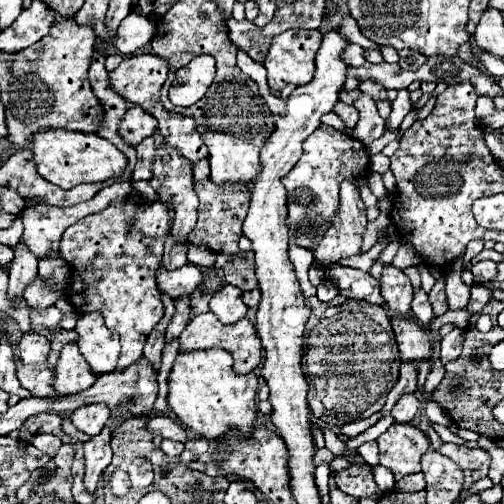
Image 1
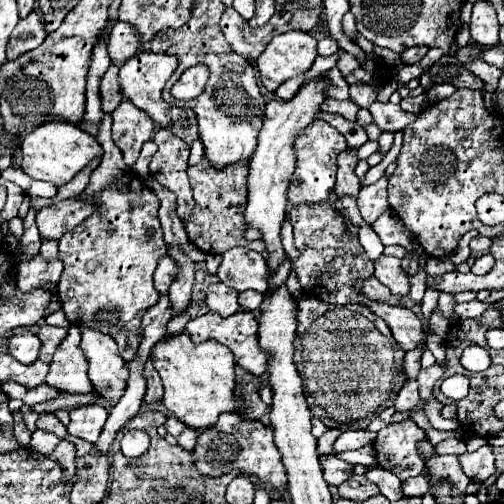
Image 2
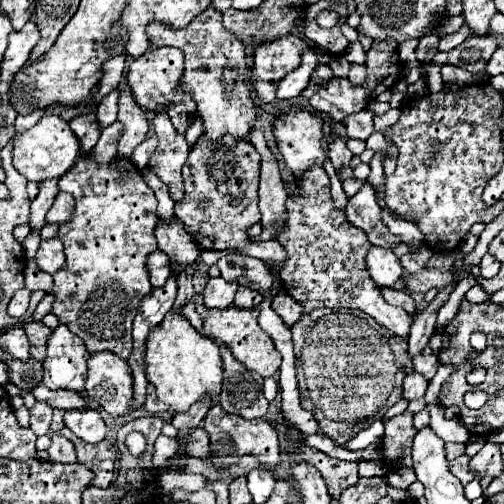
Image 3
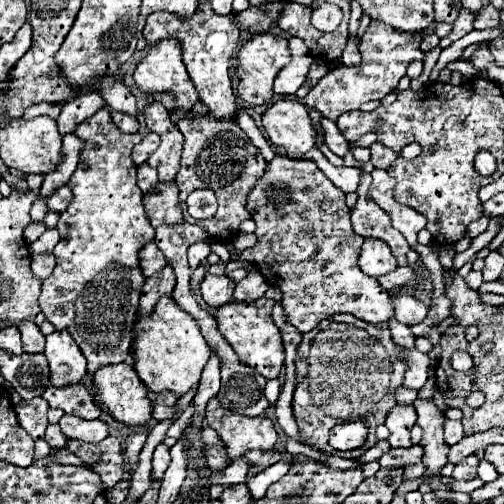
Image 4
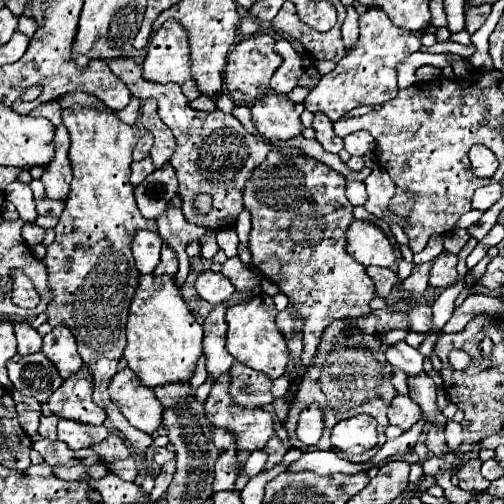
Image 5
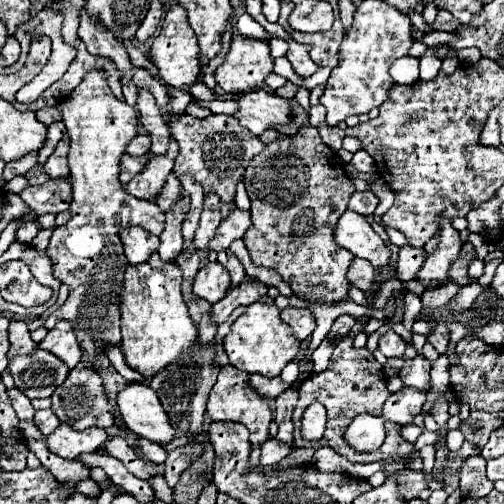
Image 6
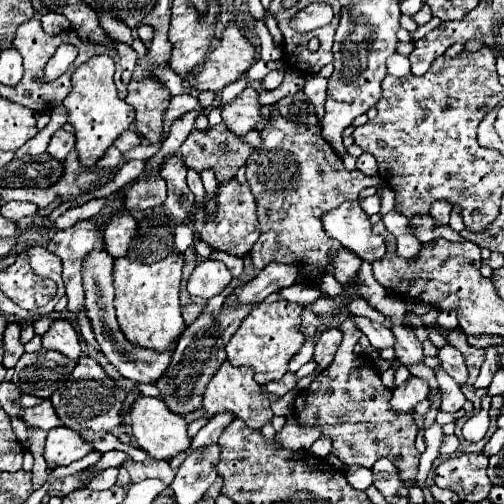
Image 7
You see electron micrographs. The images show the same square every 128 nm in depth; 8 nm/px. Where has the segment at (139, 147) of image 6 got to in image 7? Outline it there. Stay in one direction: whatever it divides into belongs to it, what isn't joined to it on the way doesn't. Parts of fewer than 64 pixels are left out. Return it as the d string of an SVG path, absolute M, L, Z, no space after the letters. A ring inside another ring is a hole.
M126 130L124 136L120 136L120 140L116 140L114 146L116 146L120 152L128 152L128 150L140 146L140 144L142 144L142 138L140 138L134 130Z

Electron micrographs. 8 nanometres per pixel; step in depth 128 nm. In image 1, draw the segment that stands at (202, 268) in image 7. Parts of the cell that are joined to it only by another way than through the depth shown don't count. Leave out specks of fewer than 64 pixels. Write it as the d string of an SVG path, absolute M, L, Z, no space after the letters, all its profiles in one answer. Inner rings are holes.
M226 284L212 296L210 310L222 324L232 324L246 318L248 306L242 302L242 290Z

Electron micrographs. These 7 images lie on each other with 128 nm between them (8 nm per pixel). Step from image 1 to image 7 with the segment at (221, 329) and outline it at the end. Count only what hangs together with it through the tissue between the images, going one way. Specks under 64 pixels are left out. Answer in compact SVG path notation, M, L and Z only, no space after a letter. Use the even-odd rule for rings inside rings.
M278 294L268 296L260 304L256 304L250 314L242 320L236 334L230 338L226 346L228 362L232 366L246 366L254 370L254 380L258 384L266 384L270 380L280 380L288 372L290 358L300 350L304 344L304 334L298 330L300 326L300 314L302 308L298 304L292 304L288 300L282 300Z

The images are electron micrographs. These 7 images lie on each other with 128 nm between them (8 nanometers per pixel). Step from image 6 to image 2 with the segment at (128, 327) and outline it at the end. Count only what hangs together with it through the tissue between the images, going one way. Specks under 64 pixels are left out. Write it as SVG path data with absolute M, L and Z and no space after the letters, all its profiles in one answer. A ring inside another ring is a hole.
M182 332L170 340L160 340L152 348L152 358L164 384L162 404L186 426L204 430L212 428L222 412L242 414L240 408L244 408L244 404L236 402L236 362L226 346L216 340L192 344L190 336Z

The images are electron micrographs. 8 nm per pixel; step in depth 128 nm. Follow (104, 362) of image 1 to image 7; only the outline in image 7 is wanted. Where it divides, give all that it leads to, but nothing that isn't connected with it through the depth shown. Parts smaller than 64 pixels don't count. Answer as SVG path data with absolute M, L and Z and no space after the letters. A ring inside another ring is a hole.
M138 396L134 400L134 404L130 406L130 426L132 426L132 434L138 442L138 446L142 450L146 450L152 458L158 460L170 460L172 456L176 456L178 452L184 452L190 446L190 438L186 434L186 420L174 412L168 410L168 406L160 400L160 398L152 398L152 396Z

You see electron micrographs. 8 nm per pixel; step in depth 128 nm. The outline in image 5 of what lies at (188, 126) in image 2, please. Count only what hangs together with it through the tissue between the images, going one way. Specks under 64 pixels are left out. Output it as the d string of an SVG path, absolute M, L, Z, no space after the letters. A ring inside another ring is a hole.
M168 20L162 24L162 28L152 36L150 40L150 46L148 46L148 54L142 62L142 76L150 82L156 82L156 84L168 84L168 82L176 82L180 84L182 92L186 98L190 98L188 102L196 100L200 96L198 88L196 88L196 82L190 74L190 60L188 60L188 36L186 36L186 30L176 22L176 20Z

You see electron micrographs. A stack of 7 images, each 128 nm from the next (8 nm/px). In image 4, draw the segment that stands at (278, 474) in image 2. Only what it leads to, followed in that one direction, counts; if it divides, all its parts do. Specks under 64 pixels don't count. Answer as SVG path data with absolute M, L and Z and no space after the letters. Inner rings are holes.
M216 398L208 402L206 422L214 428L226 446L228 458L238 458L248 450L272 450L278 434L266 416L248 418L220 406Z

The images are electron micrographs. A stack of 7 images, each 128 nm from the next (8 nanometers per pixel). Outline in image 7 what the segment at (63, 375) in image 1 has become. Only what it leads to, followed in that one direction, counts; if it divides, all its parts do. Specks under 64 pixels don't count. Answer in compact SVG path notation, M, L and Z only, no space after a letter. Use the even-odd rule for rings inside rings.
M54 318L48 332L42 336L42 348L58 350L58 352L62 352L64 356L68 356L74 362L80 358L80 352L82 352L80 336L72 328L68 318Z

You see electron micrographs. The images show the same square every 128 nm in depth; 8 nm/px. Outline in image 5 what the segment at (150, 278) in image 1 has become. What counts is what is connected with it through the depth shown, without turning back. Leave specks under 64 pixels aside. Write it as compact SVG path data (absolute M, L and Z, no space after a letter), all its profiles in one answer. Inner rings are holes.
M70 106L62 110L62 122L68 128L70 134L70 162L74 170L74 180L70 194L66 198L66 208L56 224L56 240L48 246L44 264L48 268L48 290L52 292L52 300L46 308L48 314L48 324L58 326L66 324L70 332L74 334L78 342L80 356L88 368L88 372L94 378L94 394L92 400L100 408L106 410L108 420L114 424L116 430L124 438L128 438L136 450L136 454L146 454L146 448L152 444L152 436L136 430L134 426L128 424L124 414L114 406L110 400L106 388L110 378L118 370L118 362L124 354L126 348L126 318L128 310L132 304L132 298L138 288L138 278L140 272L134 266L132 258L132 236L138 230L156 230L156 220L146 220L140 216L140 210L136 208L136 198L134 198L134 186L130 184L130 164L132 164L132 150L140 140L138 128L128 126L120 122L114 114L108 112L98 112L86 106Z

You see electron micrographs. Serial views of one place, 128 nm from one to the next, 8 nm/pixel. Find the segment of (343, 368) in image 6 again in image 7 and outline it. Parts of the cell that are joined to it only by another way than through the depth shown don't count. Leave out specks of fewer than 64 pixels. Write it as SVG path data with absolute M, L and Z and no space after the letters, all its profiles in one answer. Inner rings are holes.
M348 316L340 324L340 328L344 332L344 340L342 340L332 364L324 372L318 374L314 384L308 388L310 394L306 394L308 396L306 400L300 400L296 396L294 414L296 414L298 420L302 420L302 426L320 426L322 436L328 436L332 440L332 454L336 458L340 458L344 464L348 464L348 466L358 464L358 466L364 466L364 468L372 468L374 462L380 456L386 456L400 470L404 480L414 480L416 474L418 474L418 458L420 458L420 454L414 448L414 438L416 438L416 432L418 432L416 422L414 422L411 414L394 414L390 410L388 402L390 402L392 392L386 386L382 386L380 372L374 368L374 364L366 356L352 352L352 338L362 336L360 328L356 328L356 324L354 324L354 318L356 316Z

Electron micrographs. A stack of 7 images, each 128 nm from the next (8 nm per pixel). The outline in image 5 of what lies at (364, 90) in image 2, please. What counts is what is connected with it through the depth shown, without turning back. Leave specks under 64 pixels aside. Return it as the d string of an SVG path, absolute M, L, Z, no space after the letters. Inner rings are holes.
M348 6L348 14L346 14L346 20L342 24L342 40L344 40L346 50L356 46L356 40L358 40L358 12L356 12L354 6Z

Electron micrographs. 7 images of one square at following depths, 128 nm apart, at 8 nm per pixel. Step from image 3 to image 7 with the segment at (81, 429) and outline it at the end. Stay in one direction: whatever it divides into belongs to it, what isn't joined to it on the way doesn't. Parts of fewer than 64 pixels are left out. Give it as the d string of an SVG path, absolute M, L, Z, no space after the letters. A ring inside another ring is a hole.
M58 426L48 432L46 446L44 446L44 458L48 462L48 468L56 466L68 466L74 460L84 458L88 452L92 452L92 442L84 440L80 434L66 426Z

